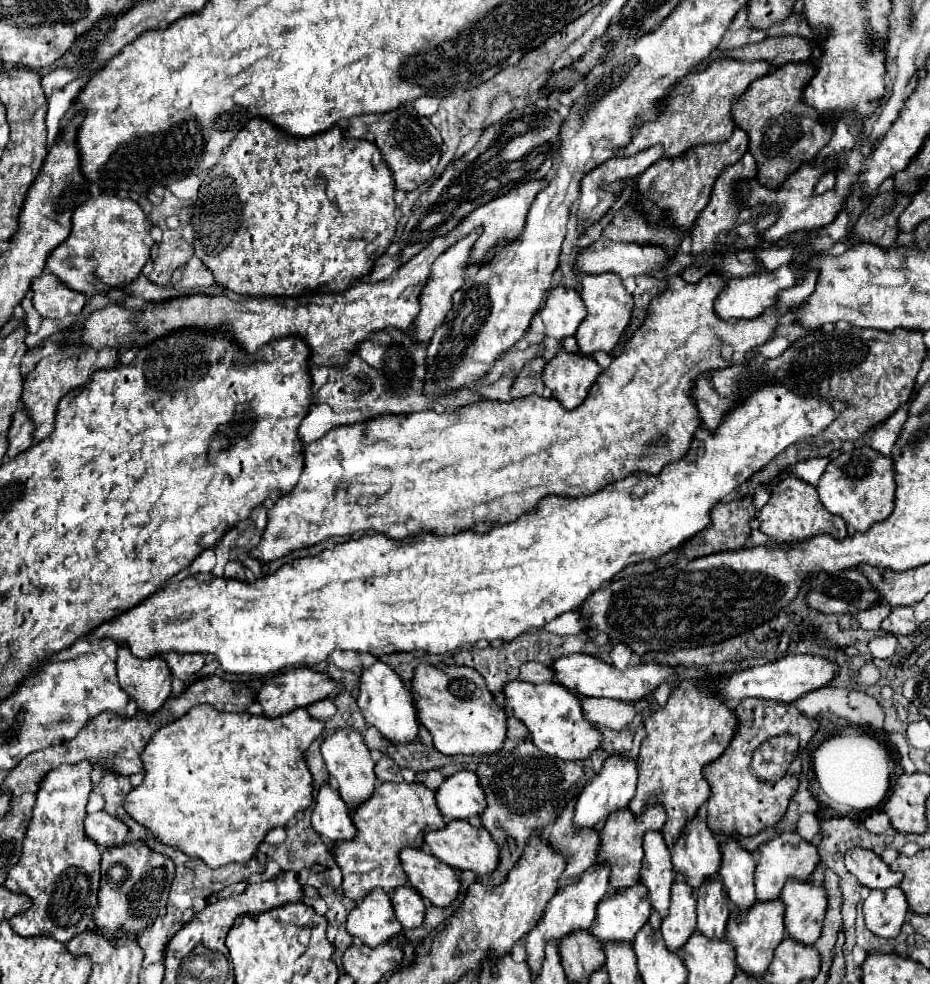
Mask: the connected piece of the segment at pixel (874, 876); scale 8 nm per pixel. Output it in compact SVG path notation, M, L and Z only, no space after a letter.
M850 848L846 852L846 868L866 888L892 888L902 882L900 872L892 872L878 854L864 848Z

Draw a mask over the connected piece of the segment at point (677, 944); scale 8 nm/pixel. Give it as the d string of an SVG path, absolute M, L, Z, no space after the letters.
M680 874L674 878L672 898L670 898L670 912L666 920L662 920L662 938L670 952L680 952L688 938L694 934L696 910L694 910L694 890L684 882Z

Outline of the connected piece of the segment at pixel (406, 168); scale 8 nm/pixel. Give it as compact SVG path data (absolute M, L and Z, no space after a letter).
M410 104L400 106L398 110L386 114L362 114L358 118L352 118L346 134L350 138L372 140L380 148L384 162L392 170L398 190L404 192L416 190L436 172L436 164L440 160L440 146L442 146L440 132L432 126L428 118L418 116L418 112Z

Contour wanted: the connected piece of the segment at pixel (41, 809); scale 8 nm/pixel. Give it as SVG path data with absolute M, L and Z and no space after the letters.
M82 760L74 766L60 764L58 768L50 770L36 792L36 804L32 810L32 820L28 824L24 836L24 848L20 854L20 862L8 872L6 888L12 892L22 892L32 898L32 908L22 914L16 914L10 920L10 926L20 936L52 936L58 942L66 944L74 934L88 930L94 924L94 908L98 906L98 882L100 882L100 850L84 832L84 816L86 816L86 802L94 788L92 784L92 764Z

